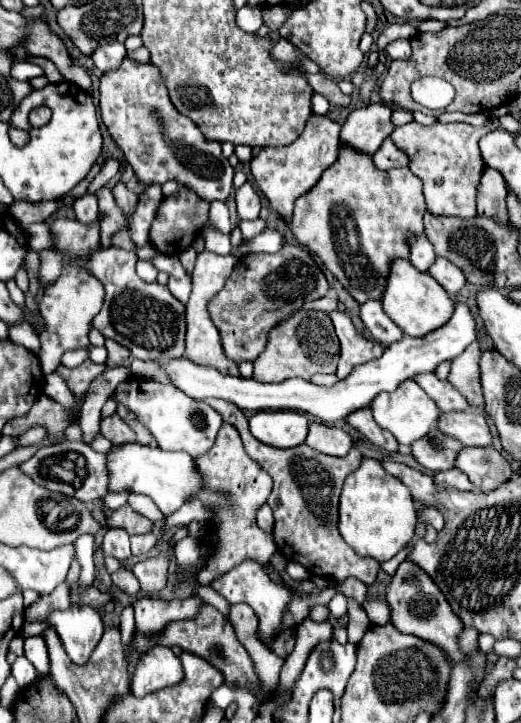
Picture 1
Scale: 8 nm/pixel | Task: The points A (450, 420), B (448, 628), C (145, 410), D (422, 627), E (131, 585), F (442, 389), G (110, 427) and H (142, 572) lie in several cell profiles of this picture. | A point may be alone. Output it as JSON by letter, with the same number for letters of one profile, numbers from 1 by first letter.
{"A":1,"B":2,"C":3,"D":2,"E":4,"F":5,"G":6,"H":7}

